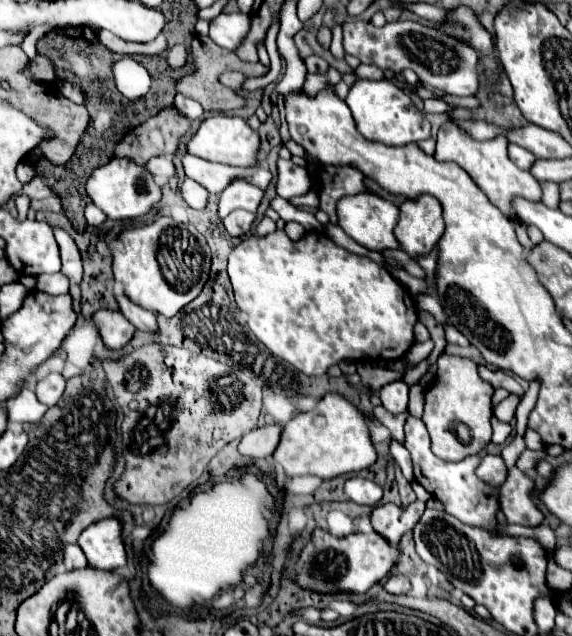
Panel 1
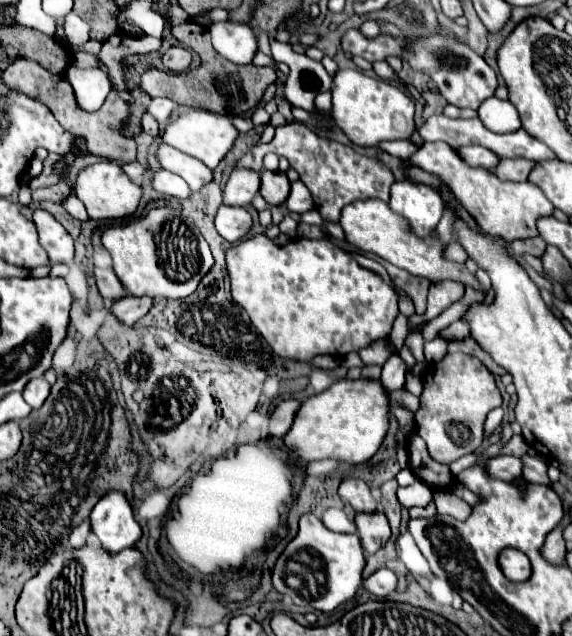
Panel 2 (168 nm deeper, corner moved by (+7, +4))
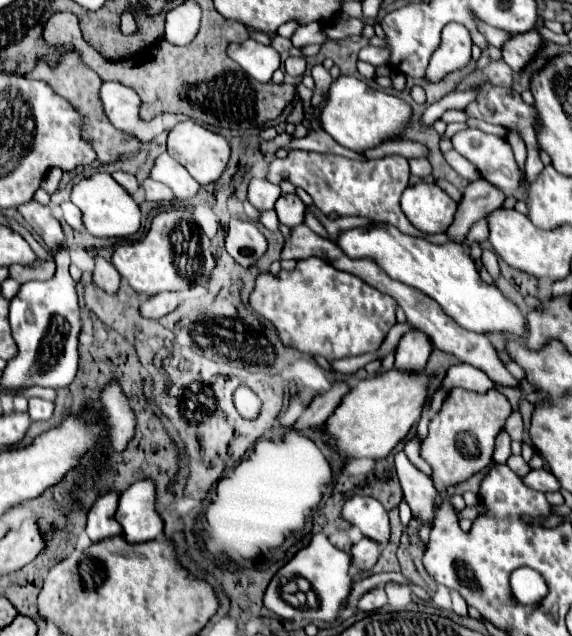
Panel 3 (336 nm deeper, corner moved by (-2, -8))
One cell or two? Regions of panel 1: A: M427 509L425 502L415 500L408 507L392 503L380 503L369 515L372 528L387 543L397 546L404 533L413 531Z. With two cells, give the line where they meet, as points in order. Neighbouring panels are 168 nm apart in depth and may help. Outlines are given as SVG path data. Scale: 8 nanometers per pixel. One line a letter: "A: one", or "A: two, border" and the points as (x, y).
A: one

